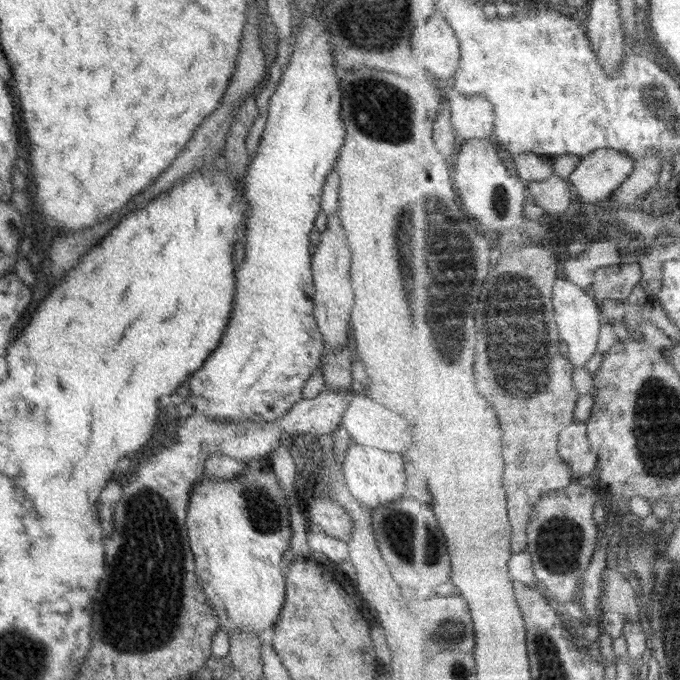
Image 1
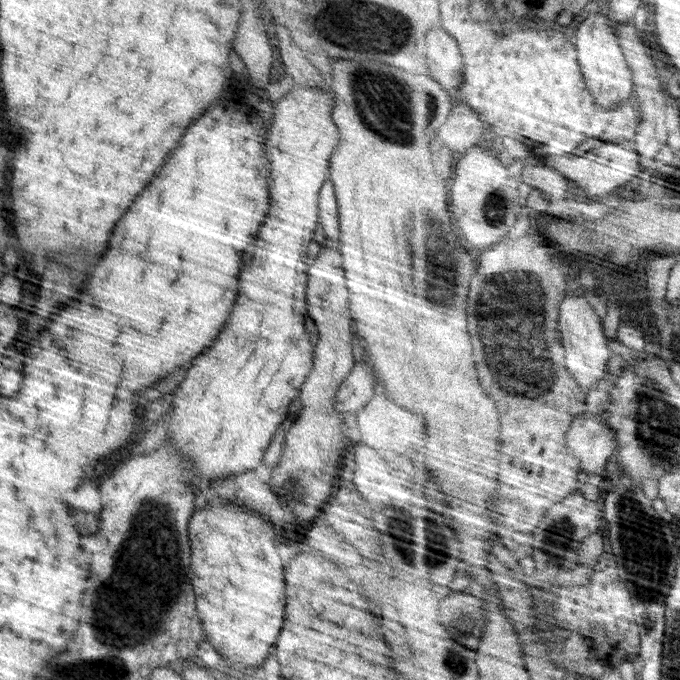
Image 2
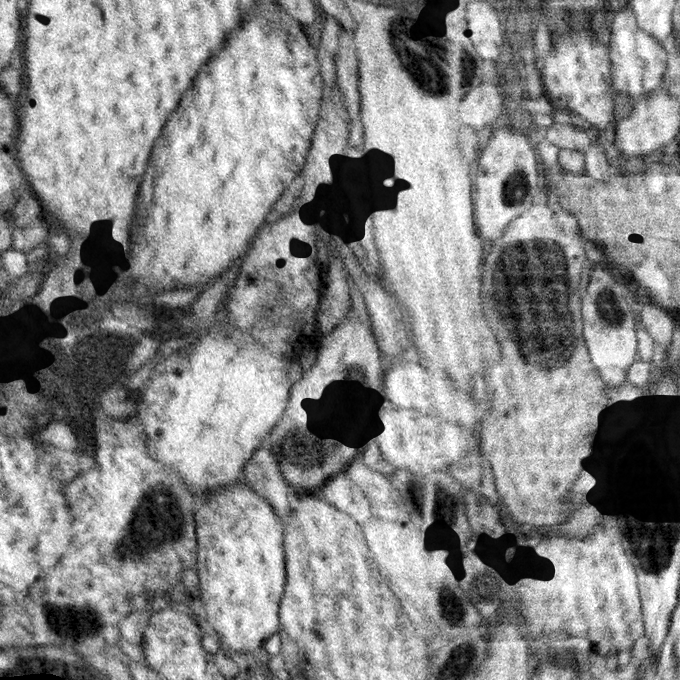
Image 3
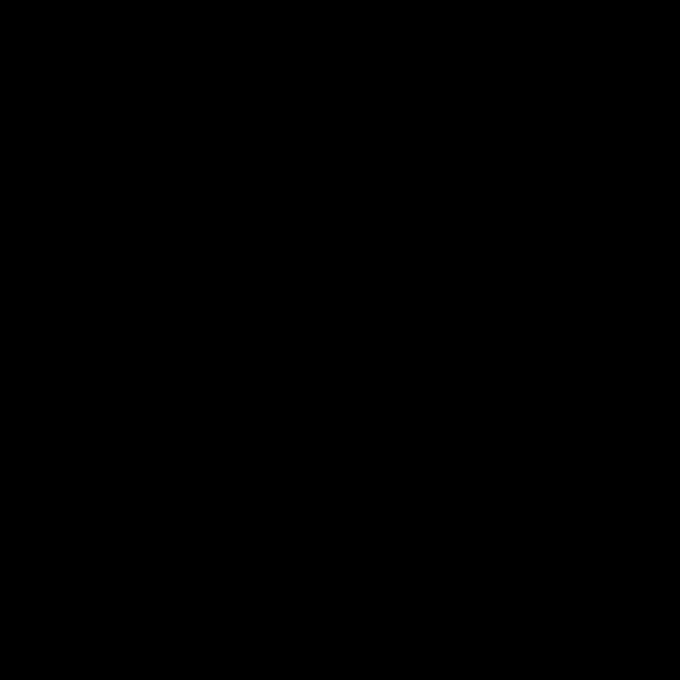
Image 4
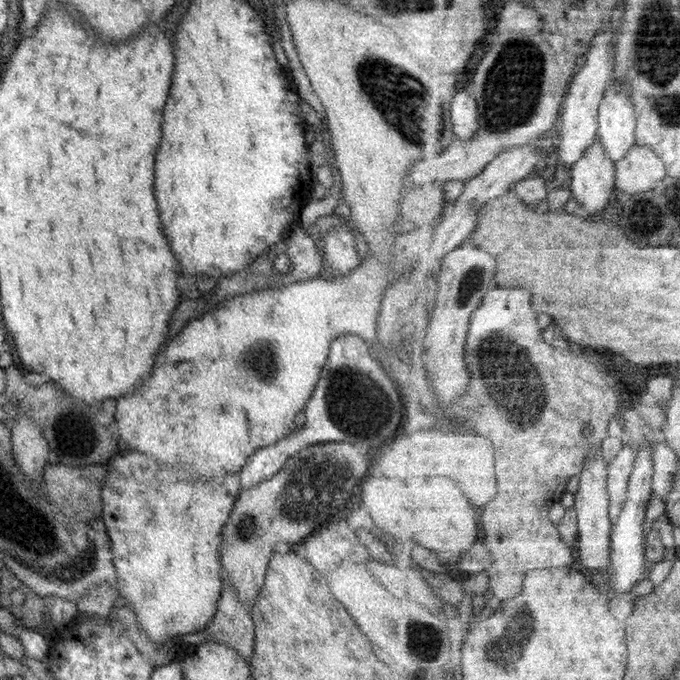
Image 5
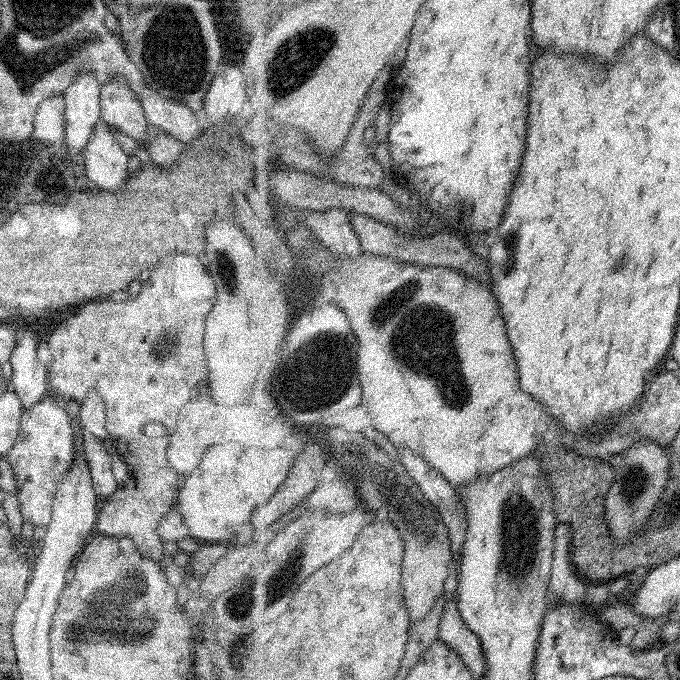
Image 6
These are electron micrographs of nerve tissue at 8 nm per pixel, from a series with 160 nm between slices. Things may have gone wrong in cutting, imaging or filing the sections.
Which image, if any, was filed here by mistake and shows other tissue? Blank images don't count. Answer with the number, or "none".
none

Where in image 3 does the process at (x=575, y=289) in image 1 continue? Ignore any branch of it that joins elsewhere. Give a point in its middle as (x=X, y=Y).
(x=611, y=331)

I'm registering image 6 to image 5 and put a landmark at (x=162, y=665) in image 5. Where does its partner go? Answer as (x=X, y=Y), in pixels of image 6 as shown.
(x=496, y=649)

